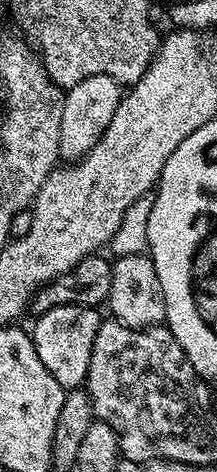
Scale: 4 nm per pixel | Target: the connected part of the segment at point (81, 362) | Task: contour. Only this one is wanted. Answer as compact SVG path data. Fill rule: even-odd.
M58 306L38 315L35 327L29 333L41 356L41 364L49 368L53 380L63 386L64 391L80 389L87 381L89 360L93 356L93 342L97 340L100 311L94 306Z

